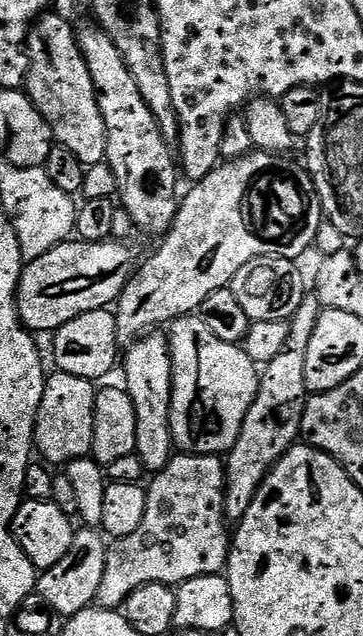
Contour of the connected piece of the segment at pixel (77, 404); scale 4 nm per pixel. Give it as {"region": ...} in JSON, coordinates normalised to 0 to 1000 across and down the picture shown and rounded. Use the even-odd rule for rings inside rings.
{"region":[[[163,582],[146,583],[124,596],[116,632],[105,638],[99,653],[99,682],[94,687],[94,704],[102,712],[124,717],[118,722],[135,731],[185,733],[198,723],[229,723],[251,712],[259,695],[259,645],[264,643],[267,605],[237,594],[215,594],[204,588],[182,588]]]}

